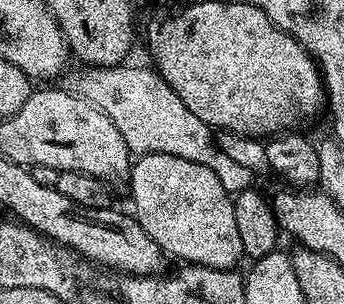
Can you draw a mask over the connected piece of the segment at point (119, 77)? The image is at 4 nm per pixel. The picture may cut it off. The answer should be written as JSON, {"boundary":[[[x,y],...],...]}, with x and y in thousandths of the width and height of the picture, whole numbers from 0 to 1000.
{"boundary":[[[445,217],[427,220],[262,220],[238,247],[233,309],[253,326],[337,424],[349,424],[349,451],[360,451],[360,477],[392,510],[439,510],[442,503],[488,503],[512,516],[535,516],[535,530],[570,530],[570,543],[593,543],[593,556],[616,556],[628,582],[640,582],[640,609],[672,635],[718,625],[730,612],[727,563],[692,523],[677,523],[645,484],[622,484],[616,421],[471,263]]]}

